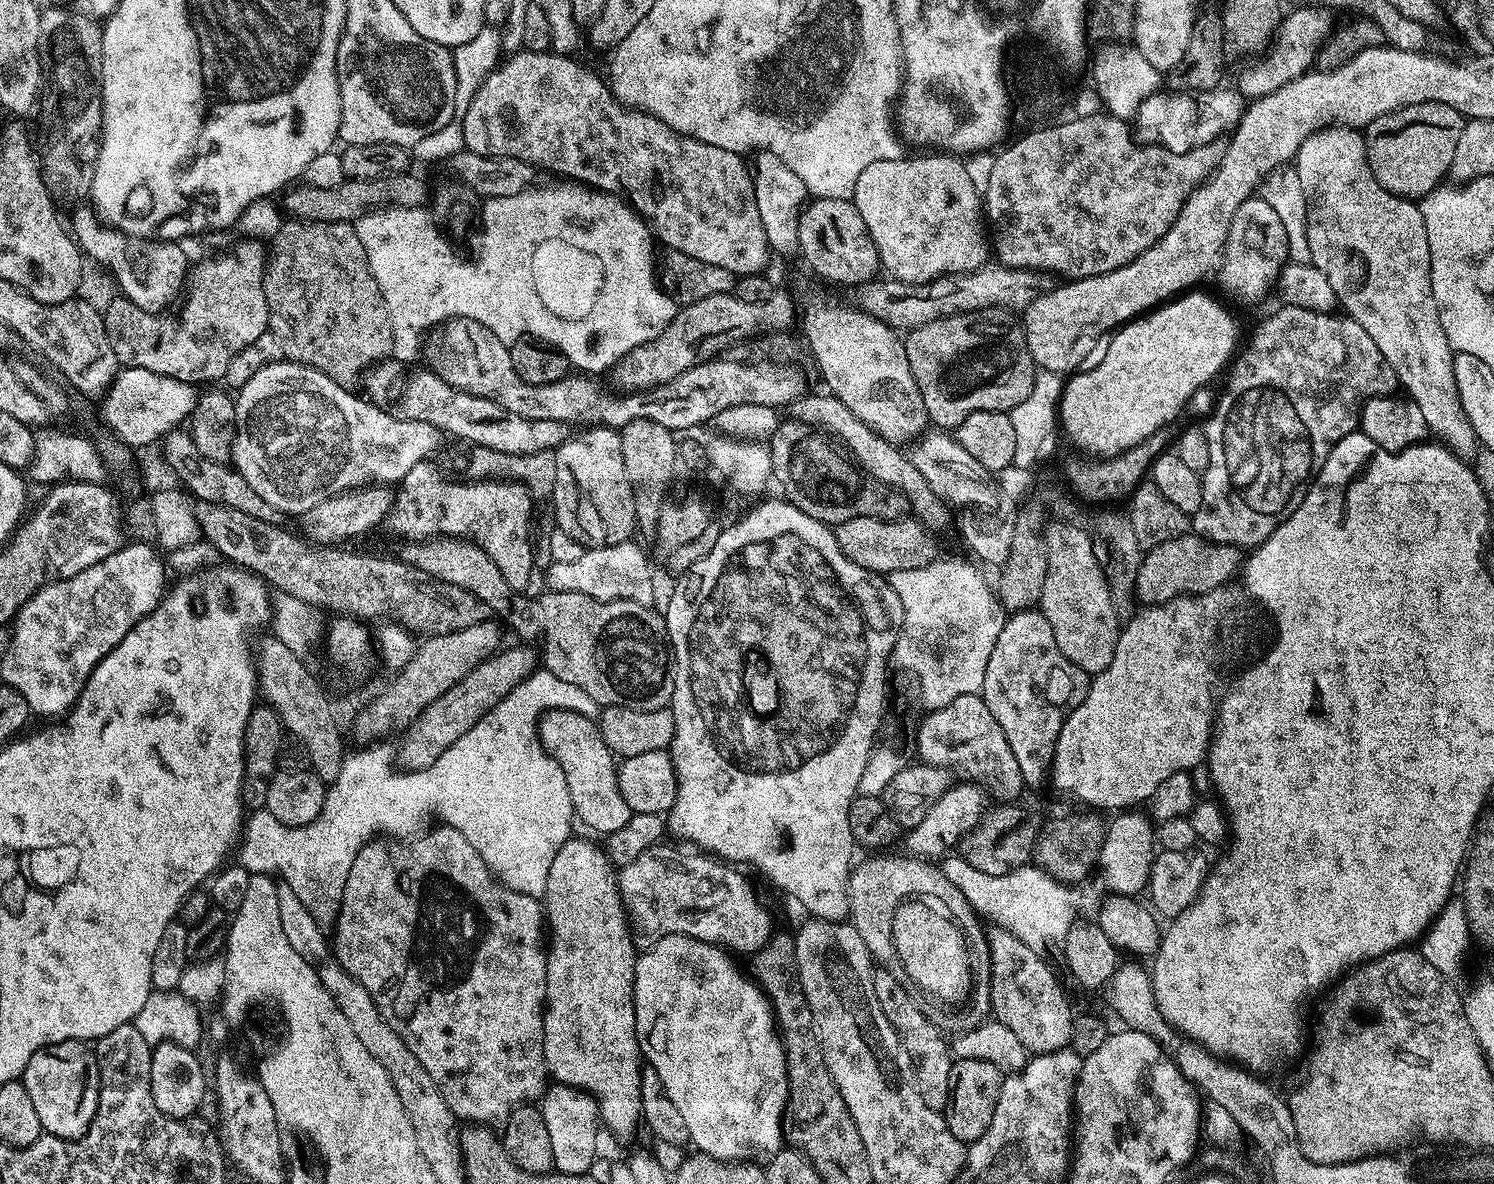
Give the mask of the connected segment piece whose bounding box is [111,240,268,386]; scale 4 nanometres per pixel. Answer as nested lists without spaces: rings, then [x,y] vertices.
[[[244,240],[236,248],[236,254],[218,256],[212,260],[204,260],[200,264],[193,265],[189,271],[188,281],[185,283],[184,299],[182,306],[184,320],[172,320],[160,314],[146,313],[136,307],[134,312],[140,314],[144,336],[150,342],[148,352],[128,352],[111,348],[119,365],[124,368],[136,368],[158,373],[160,376],[172,376],[178,381],[186,381],[194,386],[198,382],[221,381],[227,367],[235,354],[259,343],[262,334],[268,329],[268,304],[265,301],[263,287],[264,267],[267,264],[265,247],[256,240]]]

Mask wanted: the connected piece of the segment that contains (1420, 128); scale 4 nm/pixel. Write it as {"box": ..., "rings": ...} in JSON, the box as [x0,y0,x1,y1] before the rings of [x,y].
{"box":[1363,102,1465,201],"rings":[[[1422,102],[1406,106],[1370,122],[1363,133],[1364,154],[1368,166],[1377,183],[1390,194],[1400,196],[1403,200],[1419,201],[1427,192],[1433,192],[1441,183],[1440,179],[1448,176],[1448,168],[1454,158],[1454,146],[1458,146],[1458,134],[1463,130],[1465,121],[1458,110],[1442,106],[1438,102]]]}

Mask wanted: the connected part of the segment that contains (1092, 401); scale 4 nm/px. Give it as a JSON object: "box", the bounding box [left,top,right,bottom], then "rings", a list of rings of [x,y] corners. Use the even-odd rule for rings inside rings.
{"box":[1058,290,1238,458],"rings":[[[1189,290],[1177,295],[1171,302],[1129,320],[1107,341],[1109,344],[1104,357],[1089,372],[1077,371],[1071,377],[1073,380],[1063,385],[1058,424],[1063,435],[1064,432],[1068,435],[1069,442],[1081,448],[1081,453],[1097,458],[1124,455],[1130,446],[1138,446],[1138,442],[1150,438],[1154,430],[1172,424],[1175,416],[1183,410],[1184,403],[1203,384],[1210,383],[1220,371],[1225,371],[1238,348],[1236,320],[1214,297],[1200,291]]]}

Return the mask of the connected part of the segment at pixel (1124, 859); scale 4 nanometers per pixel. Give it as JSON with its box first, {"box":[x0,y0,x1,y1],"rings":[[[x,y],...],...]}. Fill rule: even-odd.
{"box":[1094,810,1154,898],"rings":[[[1124,810],[1113,816],[1116,817],[1112,821],[1109,819],[1104,829],[1102,850],[1094,865],[1094,880],[1108,891],[1109,897],[1136,898],[1148,887],[1154,857],[1154,824],[1140,810]]]}

